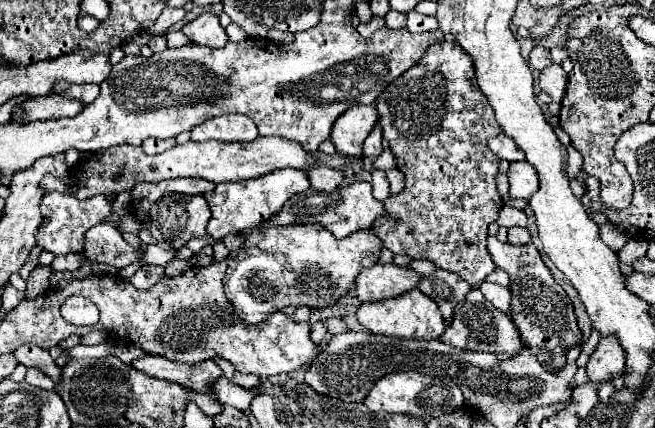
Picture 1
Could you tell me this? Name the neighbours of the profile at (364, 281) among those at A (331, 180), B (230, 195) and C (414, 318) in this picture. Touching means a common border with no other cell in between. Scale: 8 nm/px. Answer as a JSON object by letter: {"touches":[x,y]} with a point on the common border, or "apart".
{"A":"apart","B":"apart","C":{"touches":[389,298]}}

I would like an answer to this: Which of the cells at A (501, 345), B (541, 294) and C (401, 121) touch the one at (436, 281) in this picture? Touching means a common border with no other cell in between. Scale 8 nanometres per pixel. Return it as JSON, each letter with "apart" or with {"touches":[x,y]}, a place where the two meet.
{"A":{"touches":[456,306]},"B":"apart","C":{"touches":[456,275]}}

